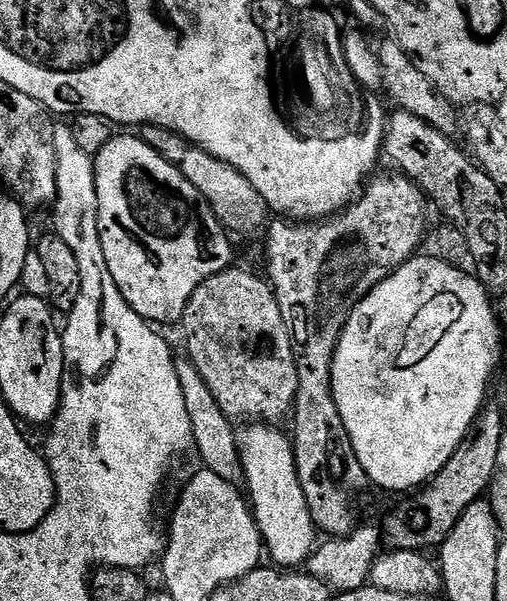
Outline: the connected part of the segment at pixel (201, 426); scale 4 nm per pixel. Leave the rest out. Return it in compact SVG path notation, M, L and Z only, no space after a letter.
M187 356L177 358L179 384L183 387L183 401L187 404L187 416L191 416L191 432L195 454L201 457L200 465L206 470L215 472L215 476L223 476L223 480L234 484L244 483L245 473L241 463L241 449L237 447L238 431L234 423L219 408L215 396L211 396L211 388L207 388L207 380L199 376L199 368Z

